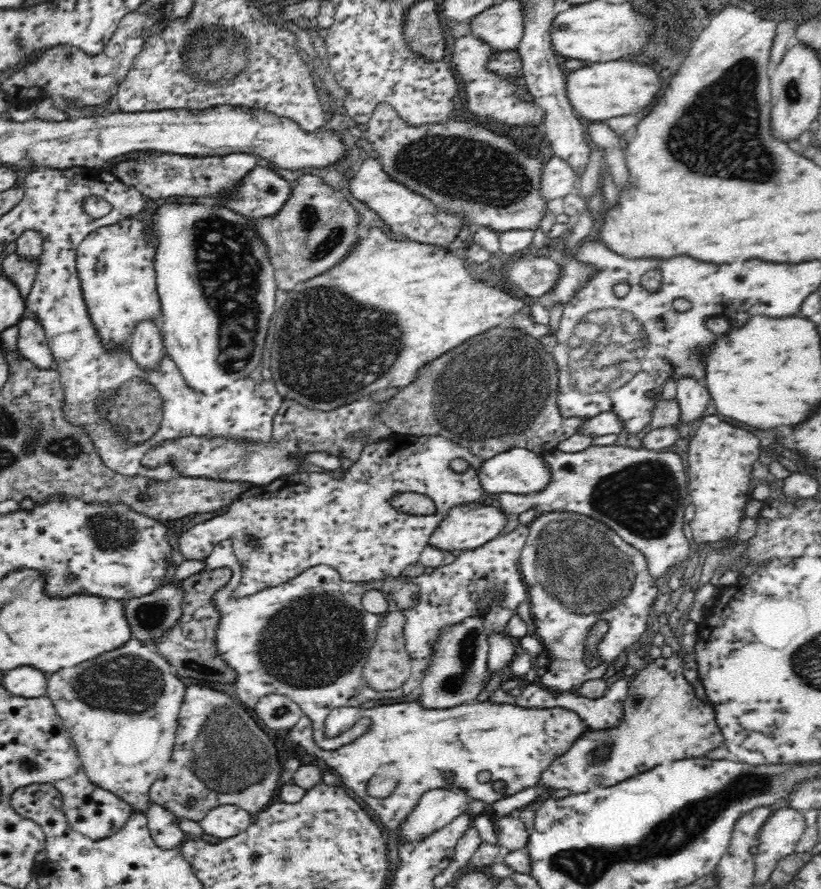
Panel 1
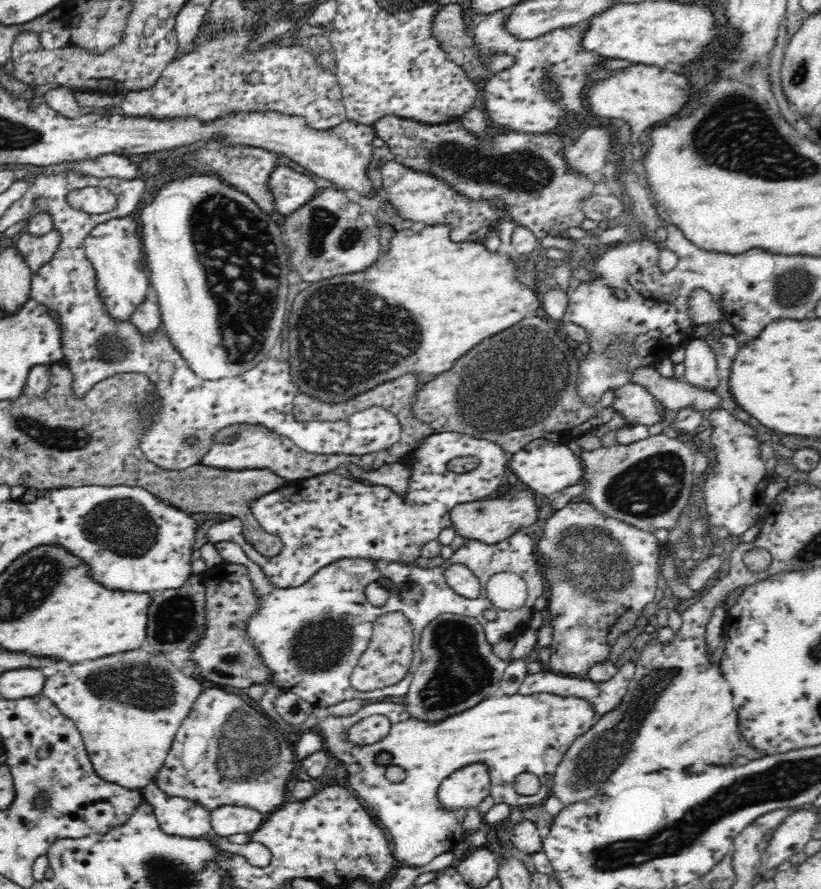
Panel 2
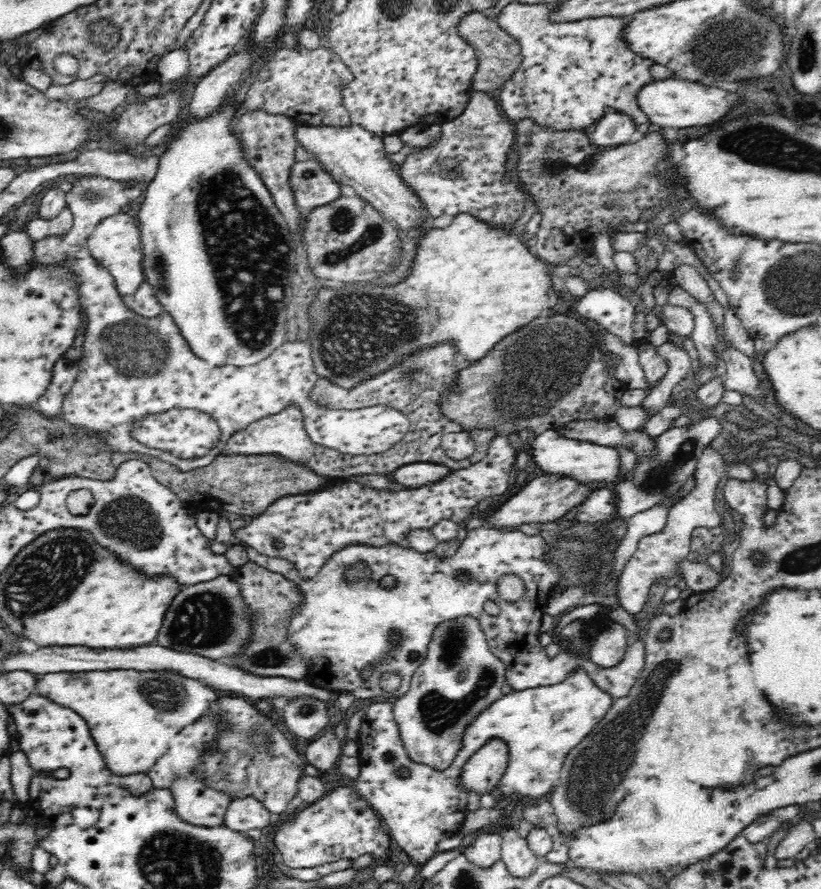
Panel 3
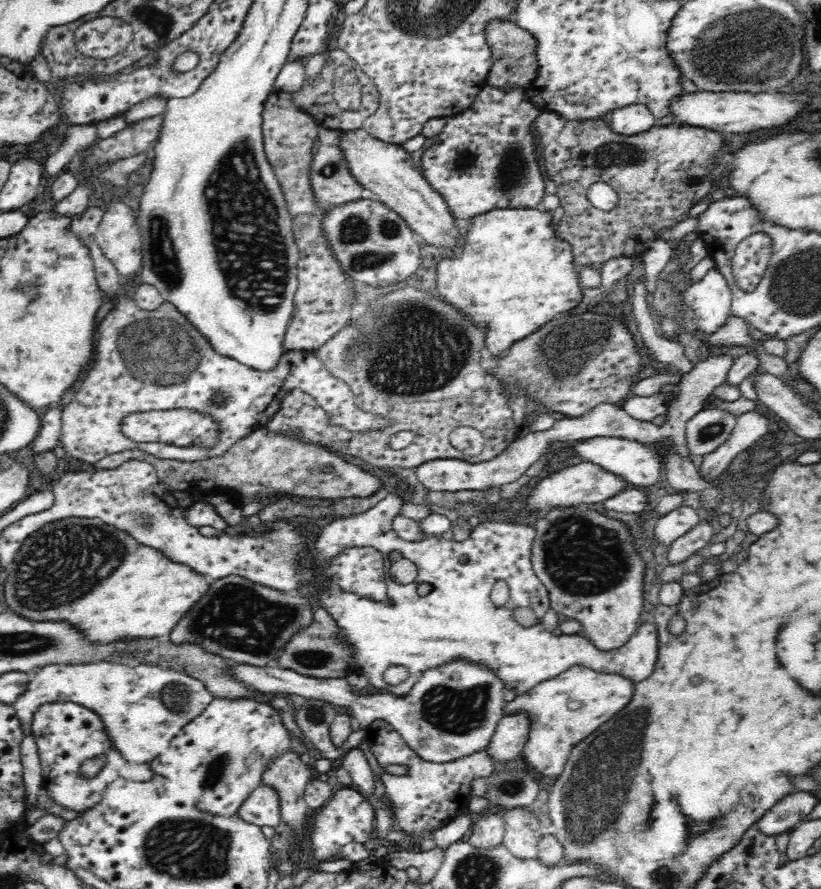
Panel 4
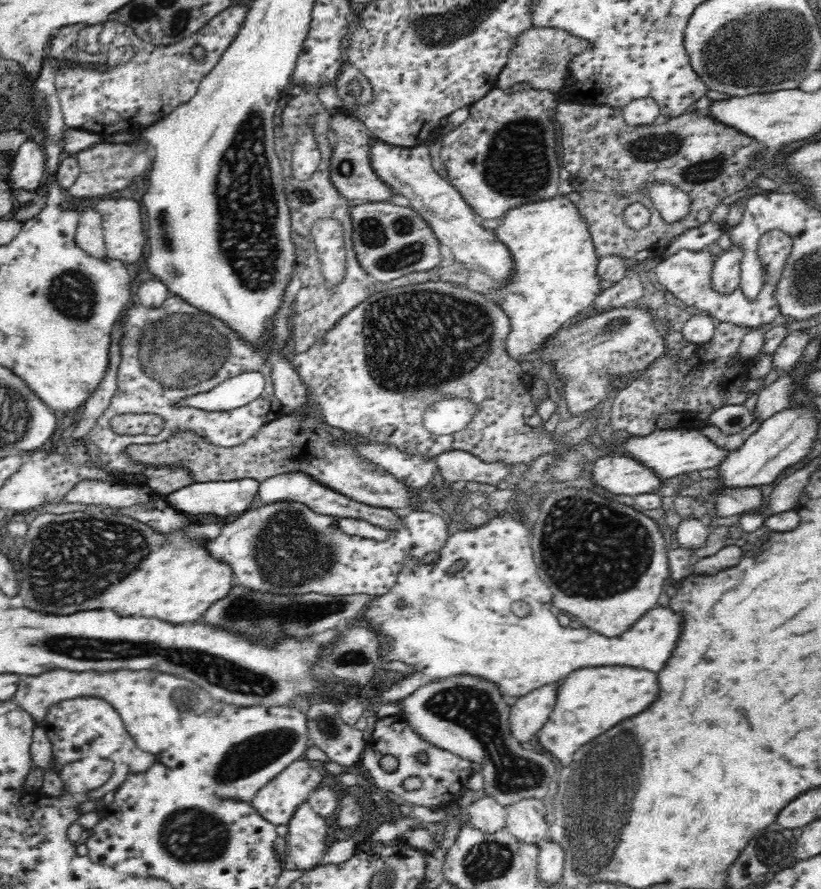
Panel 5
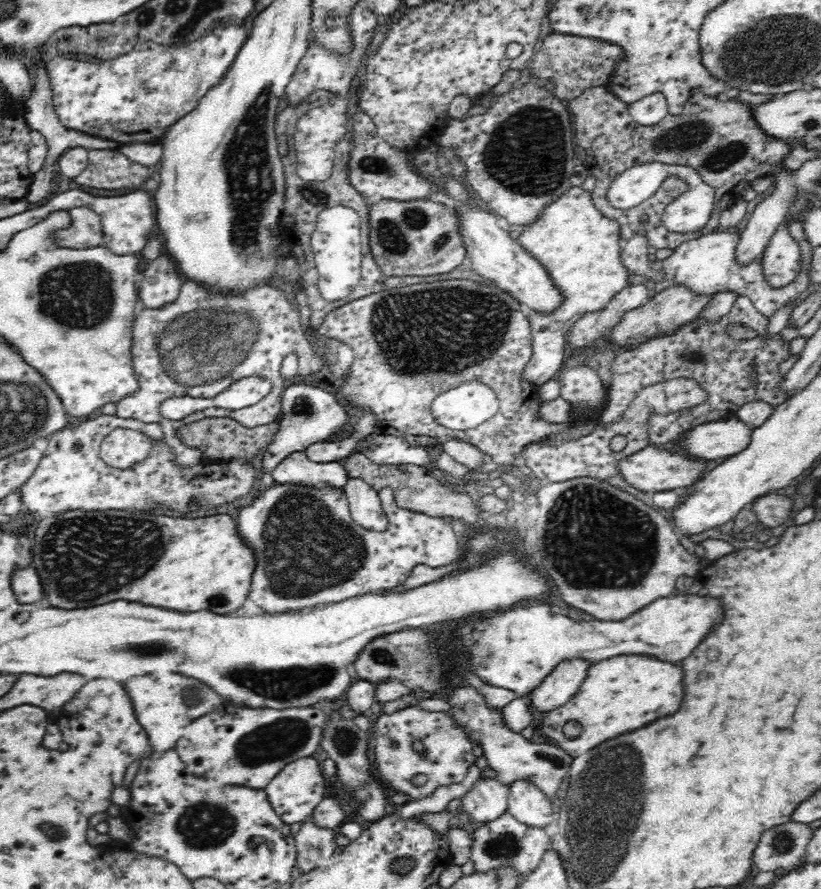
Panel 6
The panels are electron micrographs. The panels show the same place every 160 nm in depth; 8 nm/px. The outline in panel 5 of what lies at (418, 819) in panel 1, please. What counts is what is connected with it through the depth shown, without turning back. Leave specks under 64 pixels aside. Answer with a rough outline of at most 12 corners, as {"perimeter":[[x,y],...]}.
{"perimeter":[[562,680],[521,696],[510,730],[528,742],[556,708]]}

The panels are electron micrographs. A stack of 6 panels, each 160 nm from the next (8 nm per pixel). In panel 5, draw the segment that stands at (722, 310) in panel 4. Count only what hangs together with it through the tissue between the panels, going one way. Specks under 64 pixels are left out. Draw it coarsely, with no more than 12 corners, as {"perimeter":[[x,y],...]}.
{"perimeter":[[732,243],[719,257],[714,289],[740,285],[744,245]]}

